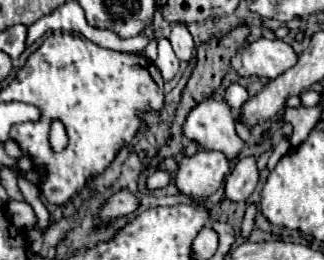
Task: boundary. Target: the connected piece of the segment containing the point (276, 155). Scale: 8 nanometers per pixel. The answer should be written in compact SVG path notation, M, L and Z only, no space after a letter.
M283 140L283 142L279 142L275 148L273 148L273 152L271 152L271 156L269 156L269 162L267 162L267 168L271 170L277 162L279 162L279 158L283 158L285 154L287 154L287 150L291 148L291 144L287 142L287 140Z

